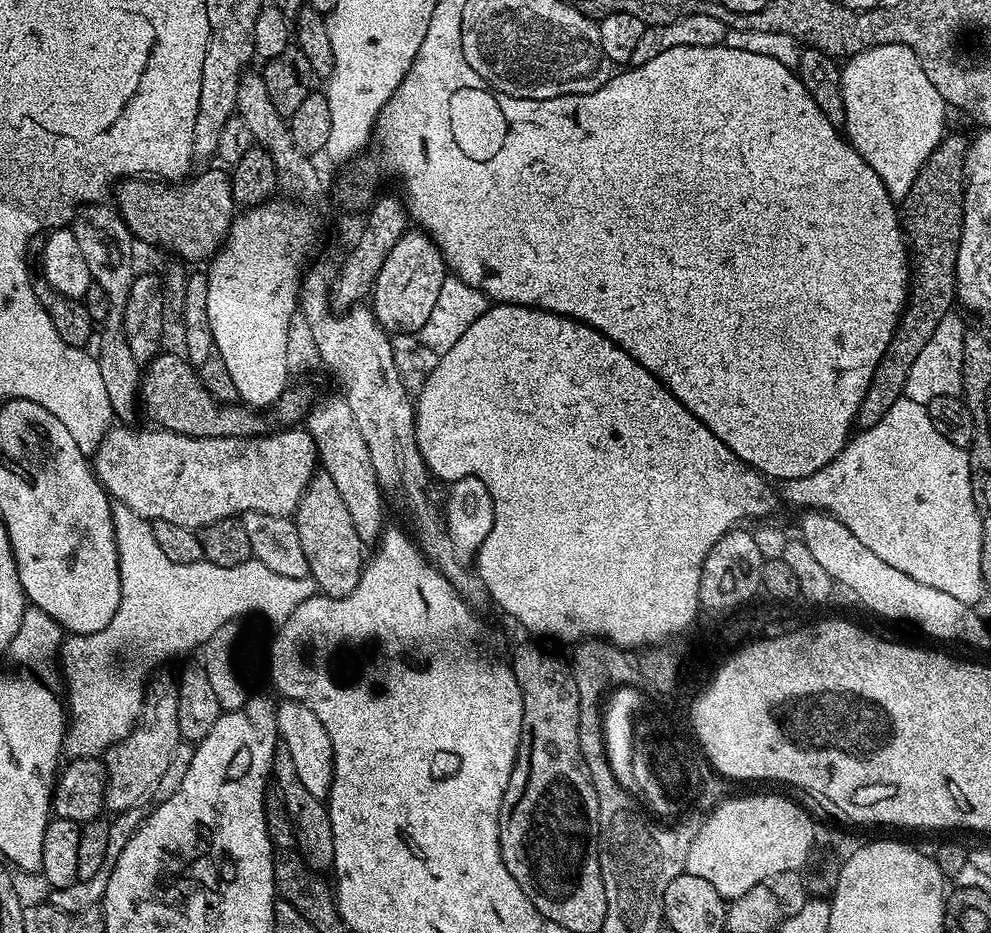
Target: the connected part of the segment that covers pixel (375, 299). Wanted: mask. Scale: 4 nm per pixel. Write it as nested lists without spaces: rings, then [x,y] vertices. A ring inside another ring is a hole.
[[[419,230],[406,231],[387,255],[371,290],[370,307],[377,322],[389,334],[419,334],[433,313],[434,302],[442,291],[445,277],[444,256],[428,233]]]

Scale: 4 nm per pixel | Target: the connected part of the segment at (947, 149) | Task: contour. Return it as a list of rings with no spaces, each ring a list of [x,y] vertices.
[[[945,135],[934,154],[922,166],[910,194],[899,201],[900,226],[910,253],[910,283],[908,299],[900,313],[900,323],[892,336],[886,354],[874,370],[874,378],[866,390],[856,424],[861,429],[874,426],[886,414],[894,402],[904,395],[904,383],[910,366],[930,336],[938,327],[938,322],[957,303],[956,259],[960,245],[960,227],[964,217],[964,159],[968,153],[969,137]]]

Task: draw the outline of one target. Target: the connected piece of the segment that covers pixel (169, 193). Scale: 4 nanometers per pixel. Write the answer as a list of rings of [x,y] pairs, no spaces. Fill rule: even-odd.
[[[225,169],[208,170],[194,177],[190,184],[185,182],[169,184],[150,178],[131,177],[123,179],[114,190],[114,201],[117,212],[126,222],[133,237],[137,241],[160,244],[164,248],[172,248],[186,260],[207,261],[216,254],[227,237],[228,227],[232,224],[236,209],[232,198],[232,186]]]

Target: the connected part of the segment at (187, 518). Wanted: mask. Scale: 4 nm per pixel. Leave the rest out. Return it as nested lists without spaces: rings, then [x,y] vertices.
[[[113,426],[108,429],[108,433],[104,435],[102,438],[102,442],[97,446],[96,451],[94,453],[94,471],[96,474],[96,479],[99,480],[101,486],[104,488],[104,491],[108,493],[109,497],[117,504],[125,504],[130,510],[134,510],[134,514],[138,514],[146,521],[153,520],[161,520],[162,522],[174,522],[174,526],[186,526],[187,528],[193,530],[199,530],[201,528],[205,528],[207,524],[213,524],[214,522],[218,522],[219,520],[226,520],[232,517],[235,517],[236,512],[242,512],[242,514],[248,514],[253,512],[265,512],[266,514],[274,515],[274,516],[284,516],[291,517],[293,513],[295,513],[296,507],[300,505],[300,497],[304,495],[305,490],[308,489],[308,483],[311,482],[314,473],[318,468],[318,455],[316,444],[312,439],[311,434],[300,426],[292,426],[287,430],[280,430],[284,432],[276,432],[273,436],[268,436],[269,434],[261,434],[259,436],[223,436],[222,438],[214,438],[213,436],[183,436],[182,434],[178,434],[177,432],[166,432],[163,430],[152,430],[156,432],[131,432],[131,427],[128,426],[120,426],[124,428],[119,428],[119,426]]]

